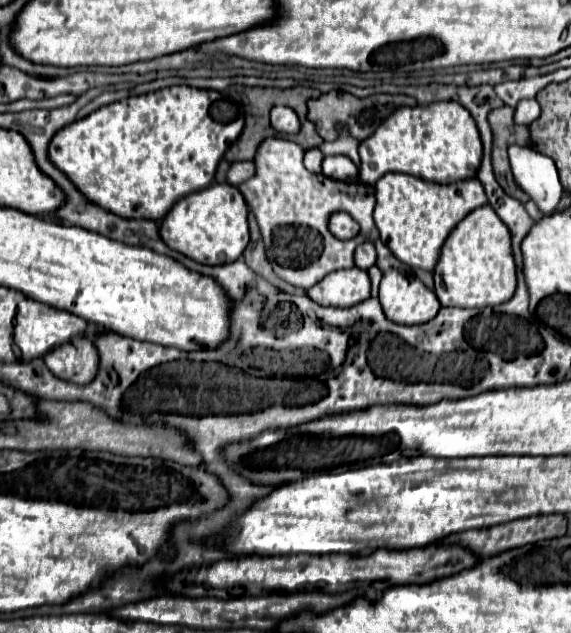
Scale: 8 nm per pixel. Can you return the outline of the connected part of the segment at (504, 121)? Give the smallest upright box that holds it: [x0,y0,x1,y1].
[488,105,528,203]

